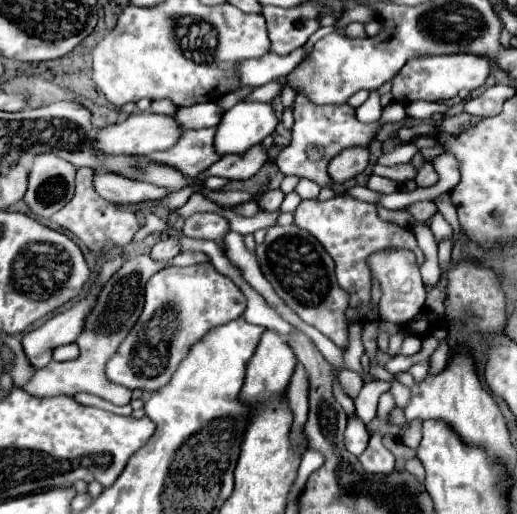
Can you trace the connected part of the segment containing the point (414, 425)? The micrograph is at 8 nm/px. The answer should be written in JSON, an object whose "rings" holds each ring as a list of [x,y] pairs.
{"rings":[[[420,420],[416,422],[410,422],[410,428],[404,430],[404,436],[402,436],[402,442],[410,448],[416,448],[420,444]]]}

